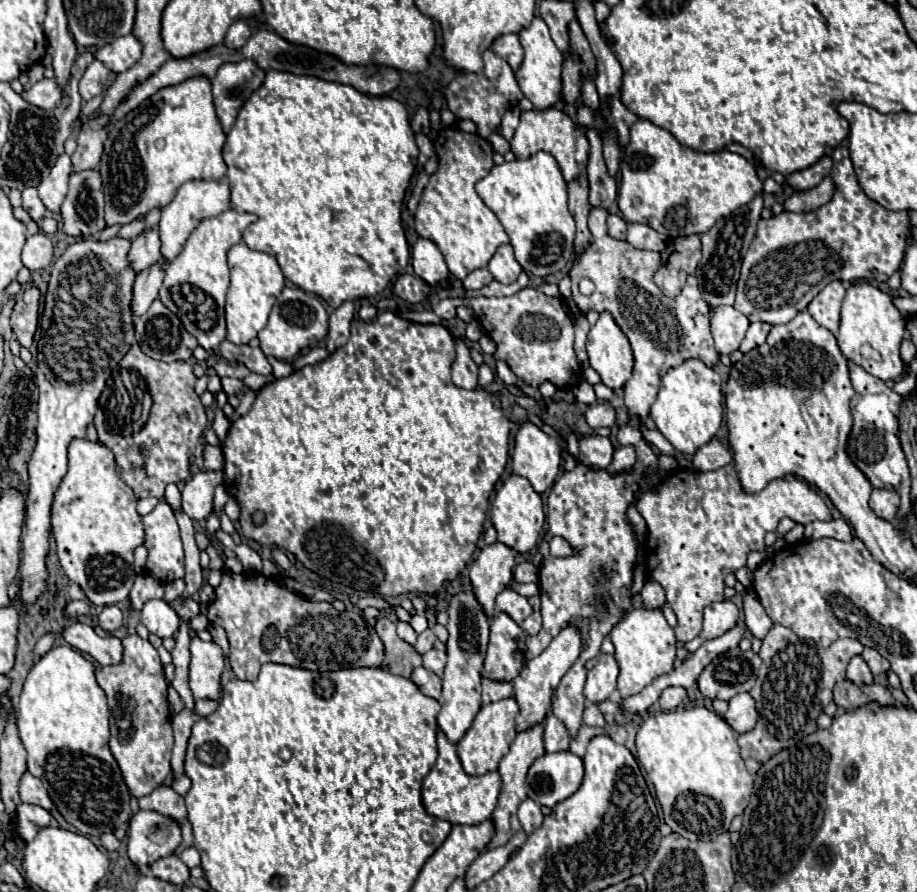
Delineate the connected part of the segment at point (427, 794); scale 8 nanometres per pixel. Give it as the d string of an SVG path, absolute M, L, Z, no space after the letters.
M438 731L438 759L422 781L422 803L430 815L446 819L452 825L478 825L490 819L494 807L498 805L500 791L502 779L498 771L490 771L480 777L466 775L456 755L456 745L450 743L442 731Z

